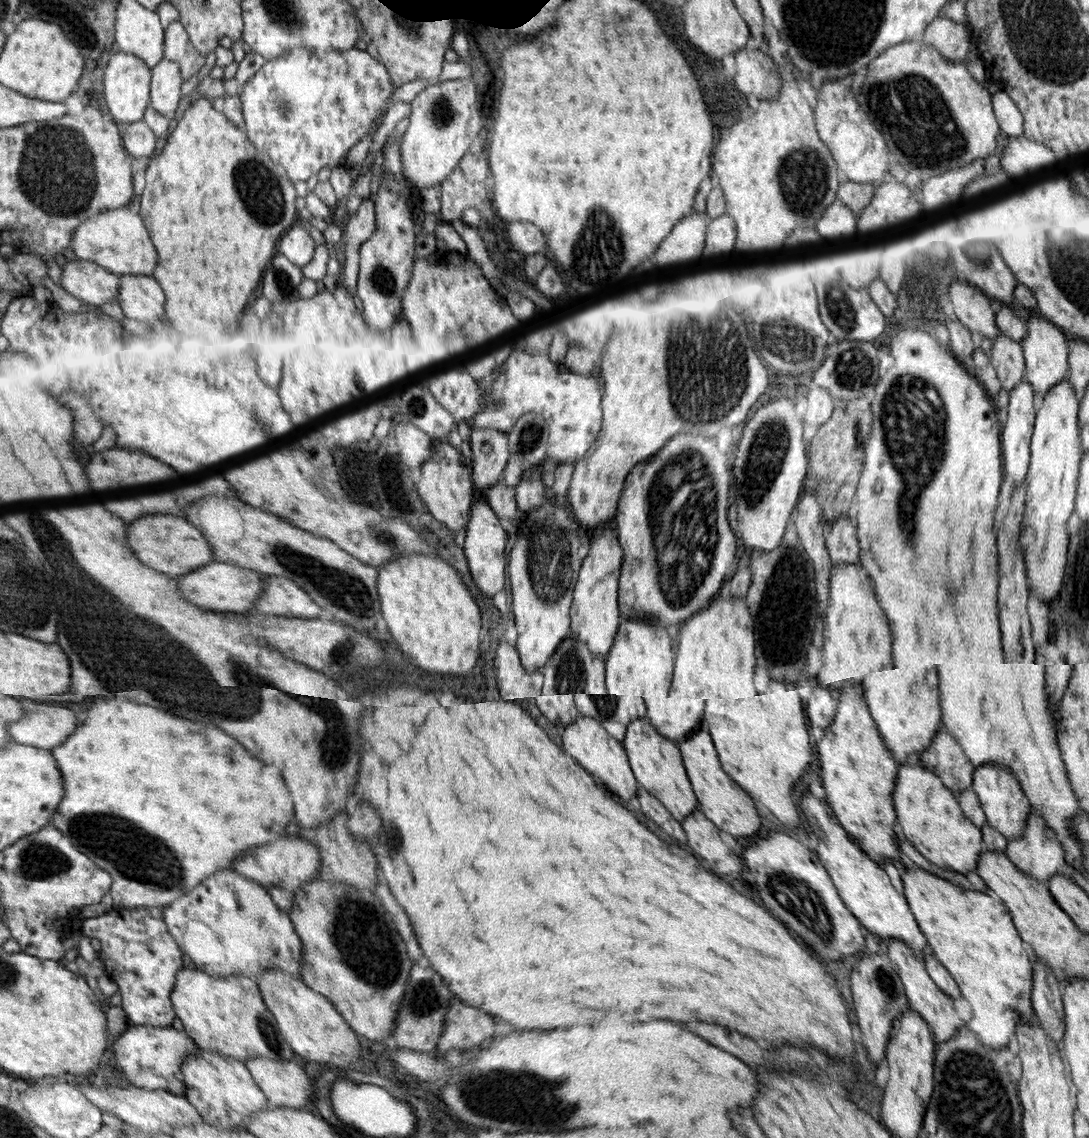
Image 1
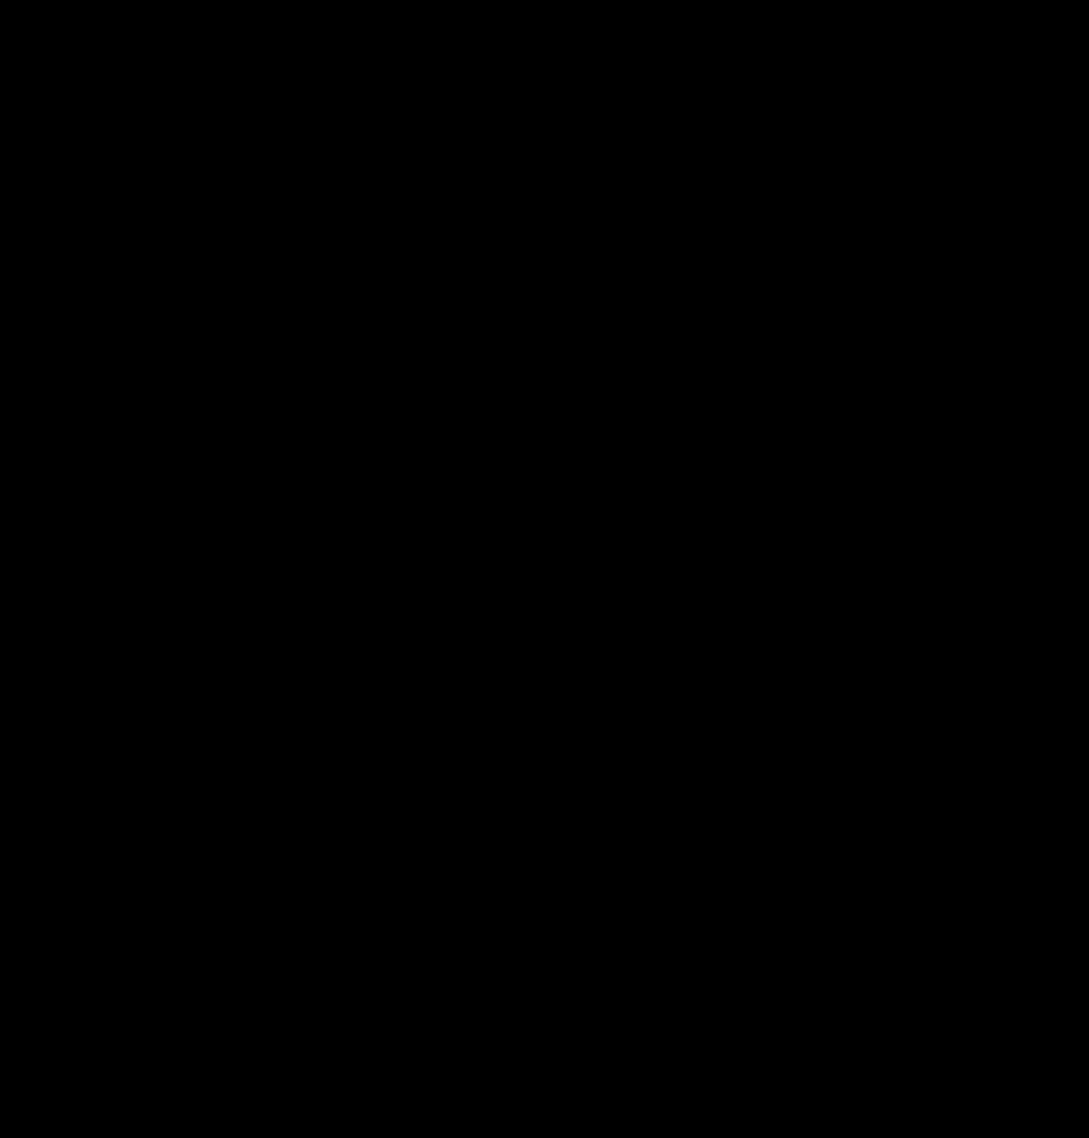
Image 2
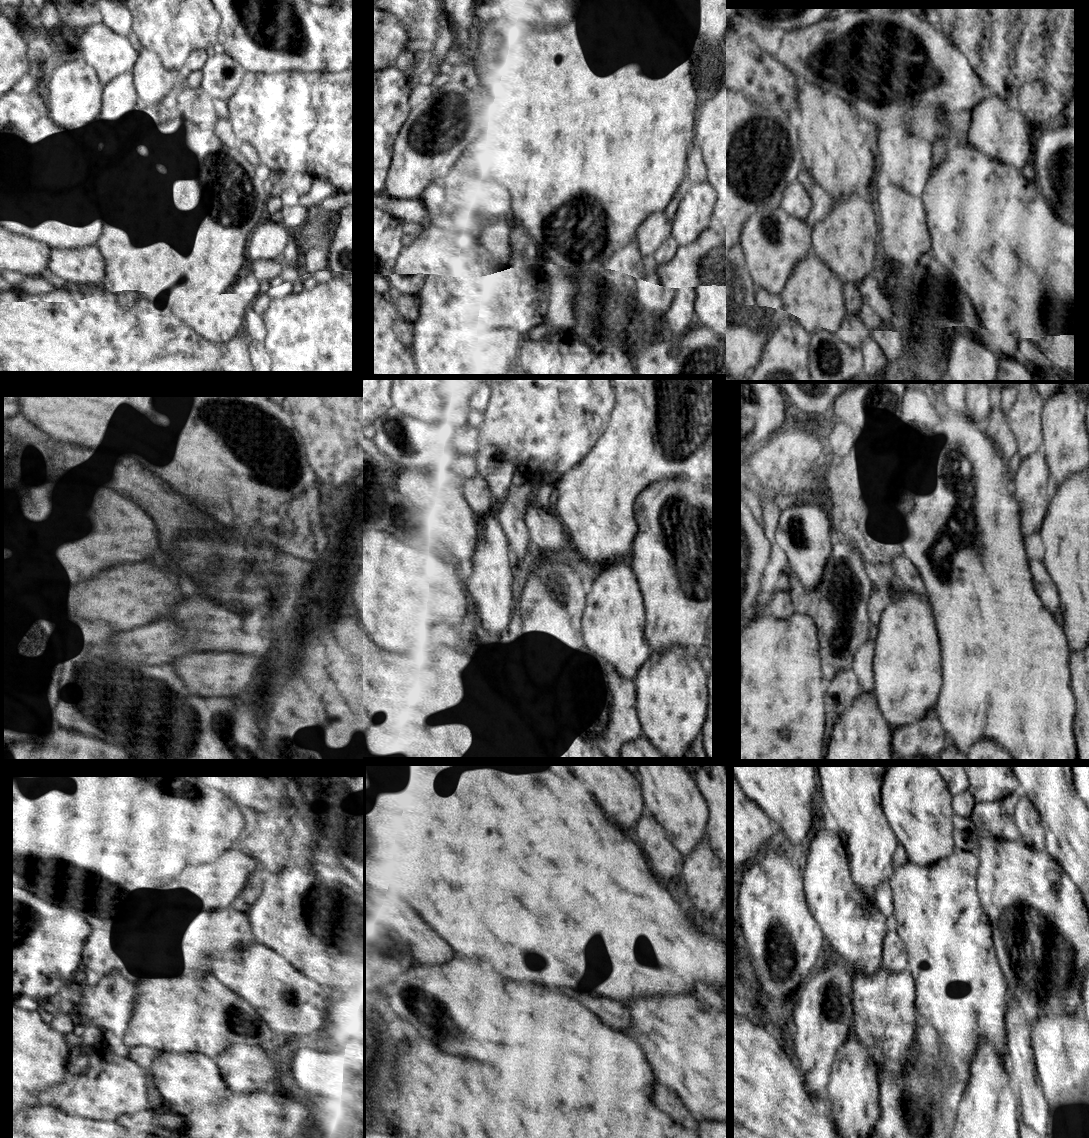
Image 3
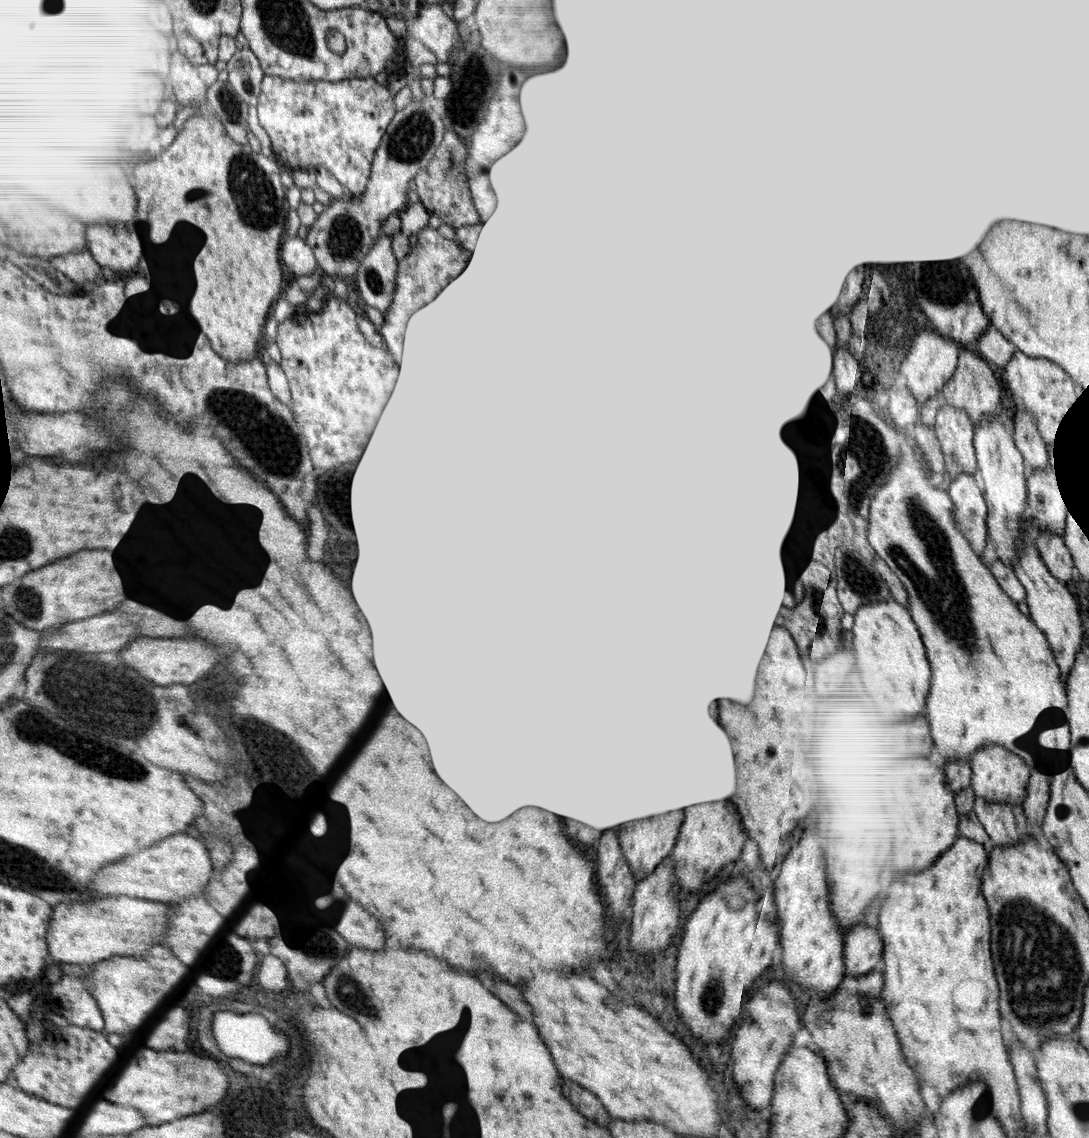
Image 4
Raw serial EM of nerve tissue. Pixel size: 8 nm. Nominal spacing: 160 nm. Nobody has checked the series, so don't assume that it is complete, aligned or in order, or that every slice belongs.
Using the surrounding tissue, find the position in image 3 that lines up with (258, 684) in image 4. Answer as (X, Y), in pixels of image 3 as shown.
(266, 691)

